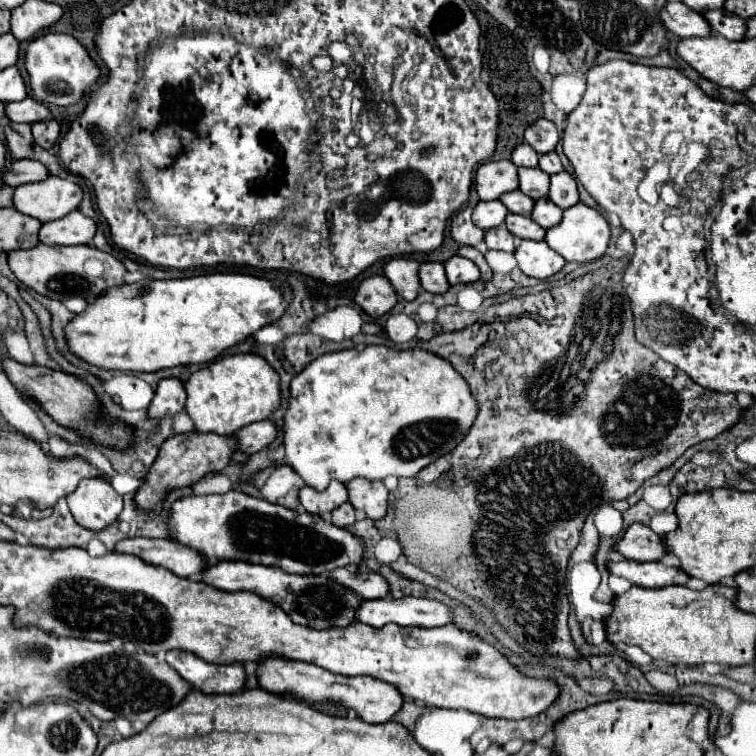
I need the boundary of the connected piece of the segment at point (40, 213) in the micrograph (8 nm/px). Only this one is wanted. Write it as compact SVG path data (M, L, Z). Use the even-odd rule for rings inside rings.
M48 176L42 182L22 184L14 190L12 204L20 214L32 216L40 222L52 222L64 218L78 208L82 200L82 188L70 180Z

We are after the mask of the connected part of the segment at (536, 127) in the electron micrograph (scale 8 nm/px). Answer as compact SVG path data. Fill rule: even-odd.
M540 118L536 120L534 124L530 124L524 132L524 140L538 152L538 154L546 154L546 152L552 152L558 144L558 130L556 126L546 120L546 118Z

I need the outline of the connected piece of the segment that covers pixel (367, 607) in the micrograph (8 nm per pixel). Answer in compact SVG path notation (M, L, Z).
M382 598L382 600L364 600L362 606L356 610L356 618L362 624L380 628L384 624L398 624L398 626L418 626L418 628L434 628L452 624L454 616L452 610L430 598Z

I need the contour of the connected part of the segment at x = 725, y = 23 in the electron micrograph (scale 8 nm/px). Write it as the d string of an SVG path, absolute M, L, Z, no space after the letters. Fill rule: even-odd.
M708 10L704 12L704 18L714 34L724 36L728 40L740 40L746 34L746 22L742 18L726 14L724 10Z

